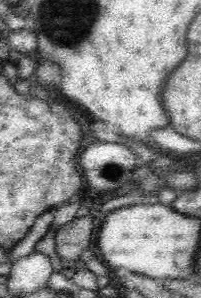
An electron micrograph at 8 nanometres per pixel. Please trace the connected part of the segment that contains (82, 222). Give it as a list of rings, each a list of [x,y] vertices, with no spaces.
[[[85,214],[64,223],[55,233],[56,252],[61,260],[79,260],[79,255],[89,247],[93,233],[93,218]]]

